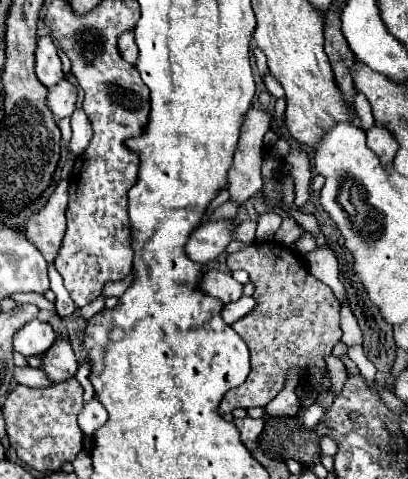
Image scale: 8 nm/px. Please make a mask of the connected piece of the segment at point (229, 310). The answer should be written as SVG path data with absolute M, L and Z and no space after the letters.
M241 297L239 301L233 301L233 303L227 303L223 305L223 321L227 325L235 323L237 319L245 317L253 307L257 305L257 301L253 297Z

